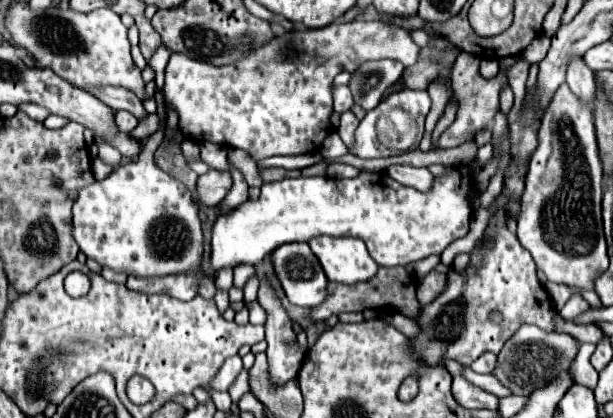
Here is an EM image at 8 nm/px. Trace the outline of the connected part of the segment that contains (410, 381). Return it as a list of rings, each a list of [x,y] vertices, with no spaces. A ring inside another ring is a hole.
[[[410,376],[402,382],[402,386],[398,390],[398,398],[402,402],[410,402],[416,394],[418,394],[418,380],[416,380],[416,376]]]

